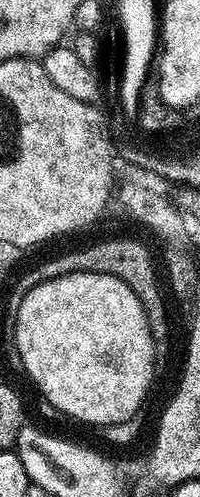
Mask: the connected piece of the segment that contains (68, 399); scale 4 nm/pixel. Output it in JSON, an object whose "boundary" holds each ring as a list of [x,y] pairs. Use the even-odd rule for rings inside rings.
{"boundary":[[[72,272],[36,284],[27,295],[20,297],[19,303],[21,305],[17,308],[17,352],[21,355],[21,364],[25,367],[26,374],[37,383],[38,390],[45,395],[45,400],[51,407],[58,408],[63,415],[70,416],[73,420],[82,420],[85,424],[101,424],[100,426],[122,424],[138,415],[136,412],[140,410],[145,395],[154,387],[154,346],[147,314],[131,286],[119,282],[119,278],[111,274]]]}

